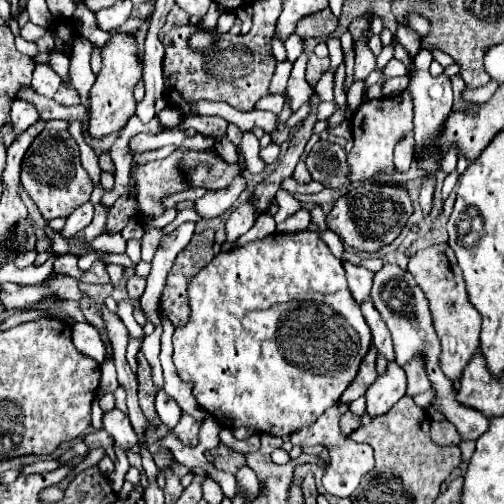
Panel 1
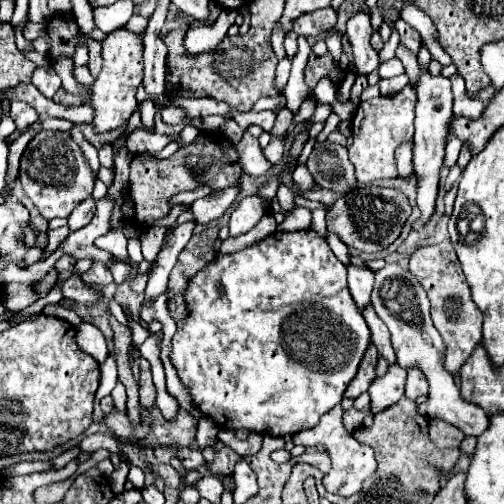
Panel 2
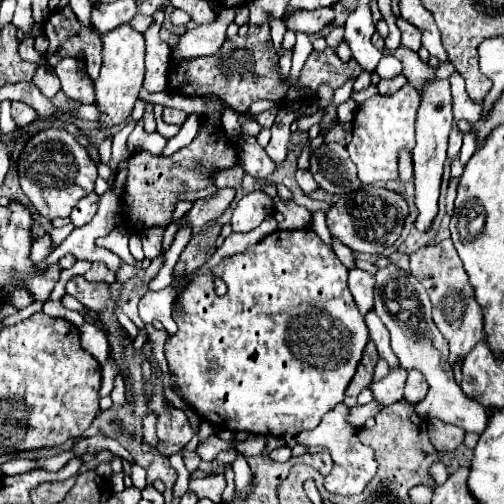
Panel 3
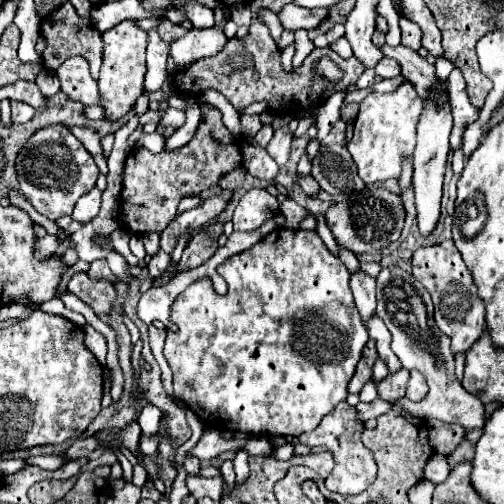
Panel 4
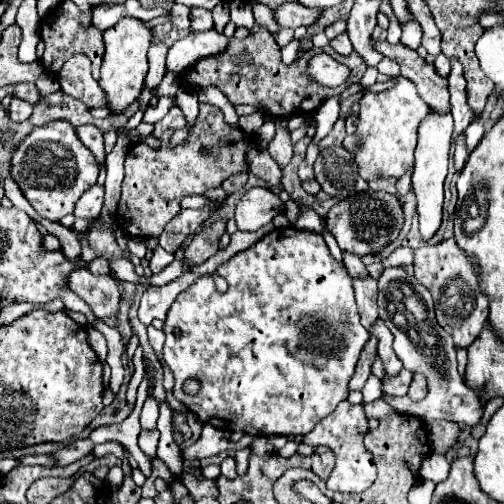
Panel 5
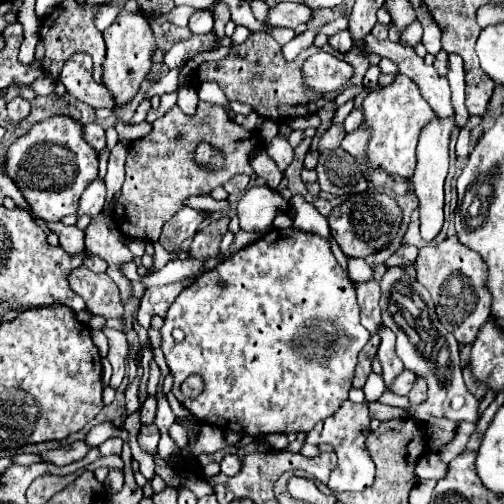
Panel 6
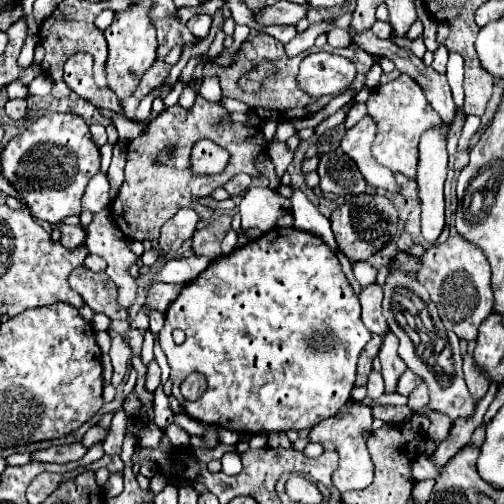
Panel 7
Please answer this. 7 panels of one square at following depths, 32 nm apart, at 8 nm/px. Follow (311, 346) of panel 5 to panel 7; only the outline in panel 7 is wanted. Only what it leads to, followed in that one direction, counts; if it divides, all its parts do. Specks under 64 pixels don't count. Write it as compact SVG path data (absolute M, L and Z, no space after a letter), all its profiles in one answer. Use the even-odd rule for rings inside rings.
M272 228L266 234L262 234L258 240L250 240L248 244L234 248L230 254L216 258L204 272L198 274L198 278L188 282L182 288L182 292L178 294L178 298L168 306L166 322L164 322L164 328L158 332L158 338L160 338L160 346L166 354L170 370L172 370L172 396L180 402L180 406L186 410L188 416L192 416L194 420L200 420L200 422L214 422L214 424L224 426L234 432L286 432L288 428L302 430L302 428L318 424L320 420L336 416L336 412L348 402L350 392L356 382L356 362L358 362L362 348L370 340L370 332L364 328L364 324L360 320L360 302L358 302L350 282L346 280L338 258L330 252L330 248L324 244L324 240L316 234L302 232L298 228ZM174 330L184 330L186 340L182 344L174 342L174 338L172 338ZM192 372L202 372L208 380L208 390L204 392L202 398L198 398L194 402L186 400L180 394L182 380L186 376L190 376Z

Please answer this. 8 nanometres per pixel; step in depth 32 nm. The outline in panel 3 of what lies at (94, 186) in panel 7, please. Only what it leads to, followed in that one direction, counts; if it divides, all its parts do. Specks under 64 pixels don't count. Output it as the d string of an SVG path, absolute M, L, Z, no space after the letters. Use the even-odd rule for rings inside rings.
M90 192L88 196L84 196L84 200L80 200L78 206L74 208L74 212L70 214L72 224L76 224L76 226L88 224L98 210L98 202L100 202L100 196L96 192Z

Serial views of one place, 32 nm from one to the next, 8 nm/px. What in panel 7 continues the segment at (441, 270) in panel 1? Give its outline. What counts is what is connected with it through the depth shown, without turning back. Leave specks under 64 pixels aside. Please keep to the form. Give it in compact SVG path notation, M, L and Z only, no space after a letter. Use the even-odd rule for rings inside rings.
M460 234L448 238L448 242L424 252L418 282L430 292L430 300L438 306L444 326L458 334L458 338L474 340L478 326L492 312L492 270L480 248L468 244Z

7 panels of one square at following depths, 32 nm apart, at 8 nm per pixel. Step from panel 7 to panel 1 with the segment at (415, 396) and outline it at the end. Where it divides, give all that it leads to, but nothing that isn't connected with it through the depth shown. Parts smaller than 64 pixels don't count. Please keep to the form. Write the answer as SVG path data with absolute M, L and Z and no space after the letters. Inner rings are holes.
M418 358L412 360L412 362L408 362L404 366L404 370L406 370L406 376L408 376L408 390L406 390L408 396L414 398L416 394L422 394L422 392L430 390L428 376L426 376L426 372L422 368L422 362Z

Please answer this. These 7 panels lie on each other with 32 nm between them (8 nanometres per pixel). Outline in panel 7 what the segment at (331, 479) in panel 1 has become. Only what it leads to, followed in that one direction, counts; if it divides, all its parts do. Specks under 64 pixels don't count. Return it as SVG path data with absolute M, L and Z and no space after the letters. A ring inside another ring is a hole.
M348 406L344 410L342 416L332 416L328 420L322 420L320 424L316 424L310 432L310 440L312 442L326 442L332 440L336 446L336 452L340 456L340 466L336 470L336 474L332 474L334 486L340 492L348 492L348 490L362 490L366 486L372 484L372 474L374 474L374 466L366 448L366 440L372 434L372 410L366 406Z

